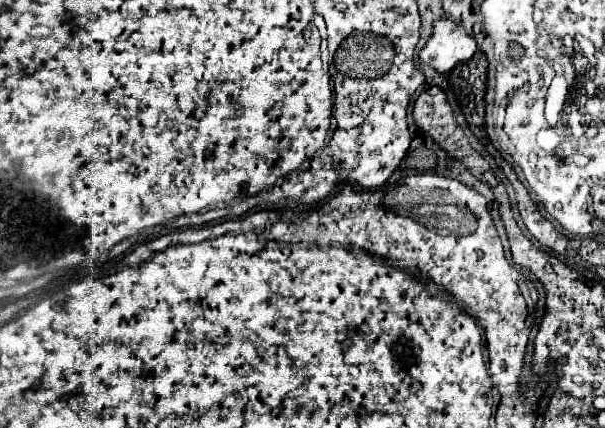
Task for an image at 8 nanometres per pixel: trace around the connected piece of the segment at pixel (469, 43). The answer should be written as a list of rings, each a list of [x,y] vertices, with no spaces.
[[[435,19],[433,33],[419,51],[423,63],[429,63],[441,73],[449,73],[457,63],[473,57],[477,51],[475,39],[453,19]]]

